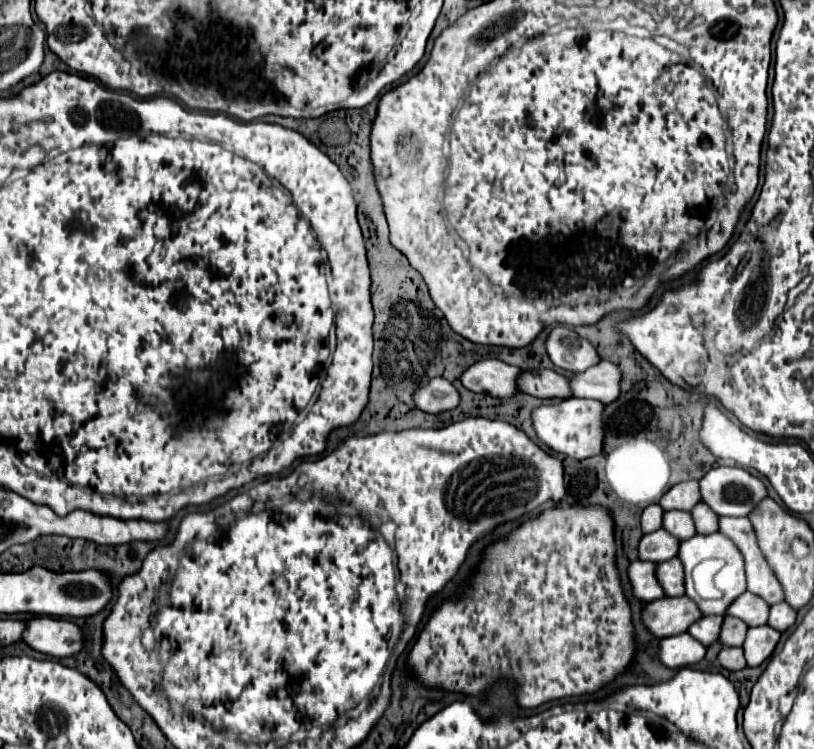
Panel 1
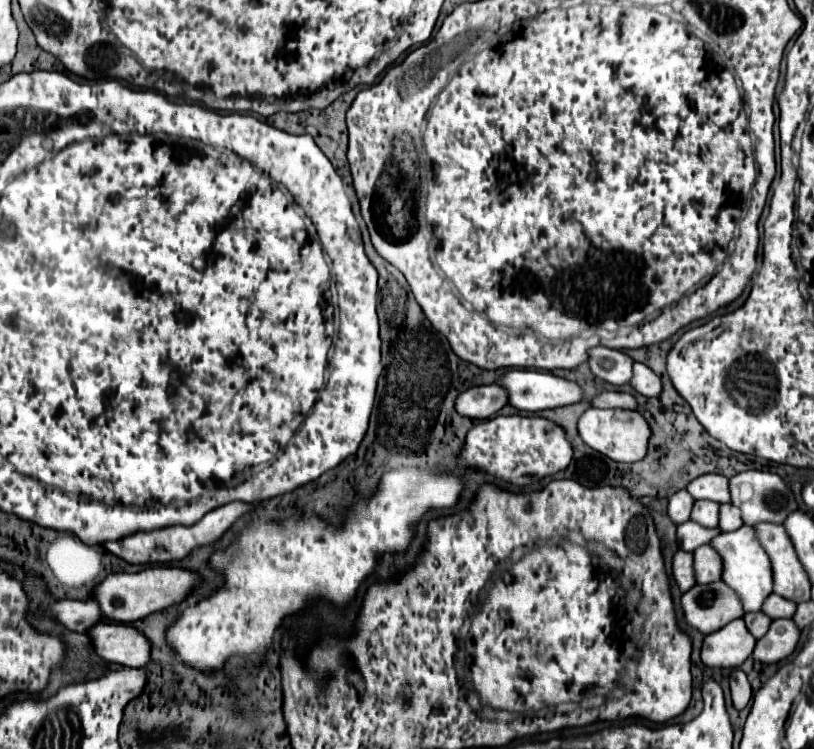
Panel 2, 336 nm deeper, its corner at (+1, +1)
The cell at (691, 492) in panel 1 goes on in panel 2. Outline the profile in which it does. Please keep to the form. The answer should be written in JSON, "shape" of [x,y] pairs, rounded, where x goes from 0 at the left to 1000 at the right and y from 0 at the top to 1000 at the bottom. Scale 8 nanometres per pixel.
{"shape":[[[865,633],[855,638],[843,652],[855,668],[877,668],[877,670],[897,670],[897,654],[894,654],[894,638],[885,633]]]}

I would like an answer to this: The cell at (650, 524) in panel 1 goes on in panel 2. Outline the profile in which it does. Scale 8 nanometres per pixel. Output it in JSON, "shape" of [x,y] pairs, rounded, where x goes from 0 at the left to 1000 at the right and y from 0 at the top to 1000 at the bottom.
{"shape":[[[835,654],[830,657],[823,670],[821,670],[821,686],[830,700],[838,700],[843,694],[848,694],[848,684],[853,676],[853,665],[845,660],[845,654]]]}

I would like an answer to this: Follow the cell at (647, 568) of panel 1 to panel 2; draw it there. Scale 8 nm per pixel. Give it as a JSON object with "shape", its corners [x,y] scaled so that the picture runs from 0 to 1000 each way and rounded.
{"shape":[[[833,734],[826,750],[826,766],[828,774],[833,777],[835,788],[843,790],[855,780],[855,769],[853,769],[853,740],[850,737],[840,737]]]}

